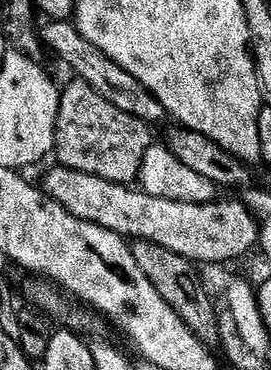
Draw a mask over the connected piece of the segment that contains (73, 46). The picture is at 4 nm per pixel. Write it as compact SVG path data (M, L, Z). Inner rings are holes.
M51 20L46 25L40 31L43 46L64 61L74 71L72 73L77 78L84 80L86 84L92 85L105 100L111 101L124 113L131 113L137 119L151 125L157 125L162 119L167 118L166 110L160 104L160 101L157 101L150 91L144 89L136 77L132 77L127 70L122 69L106 54L101 53L100 49L96 48L96 45L92 45L87 38L80 34L73 22L69 20Z

